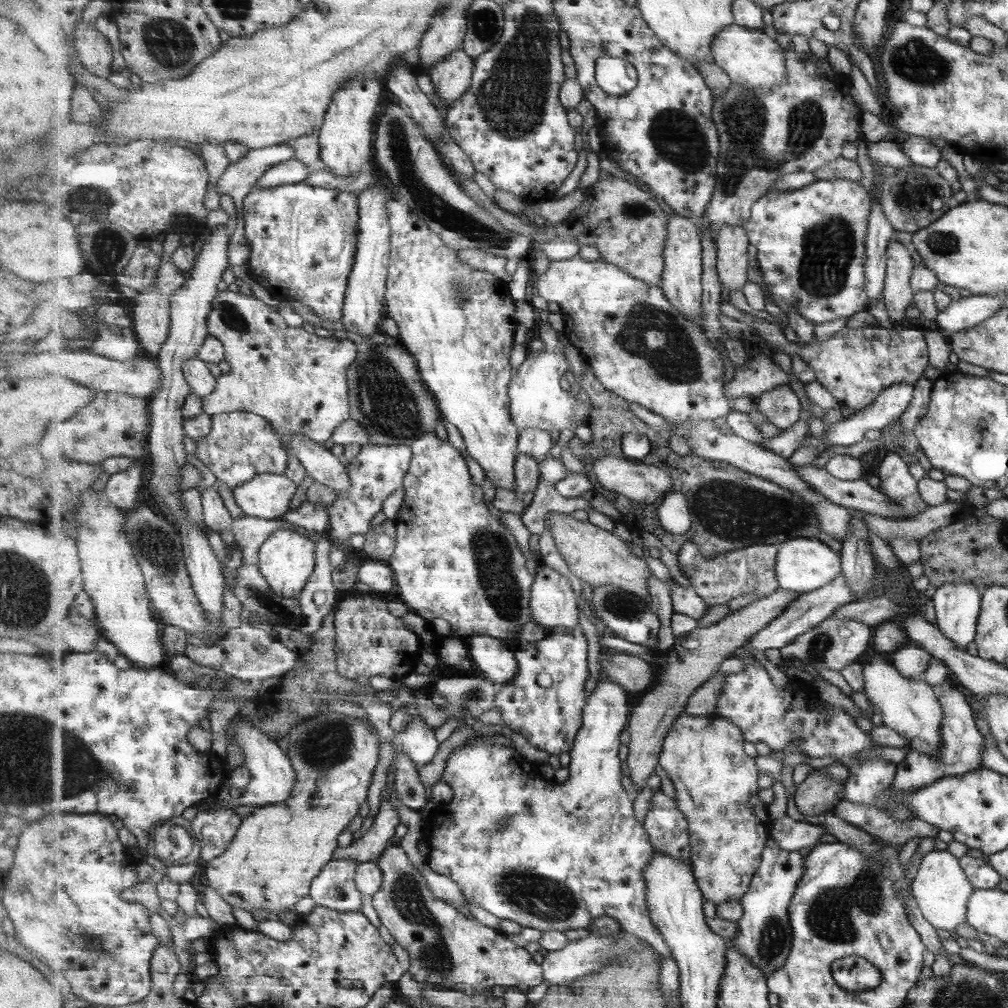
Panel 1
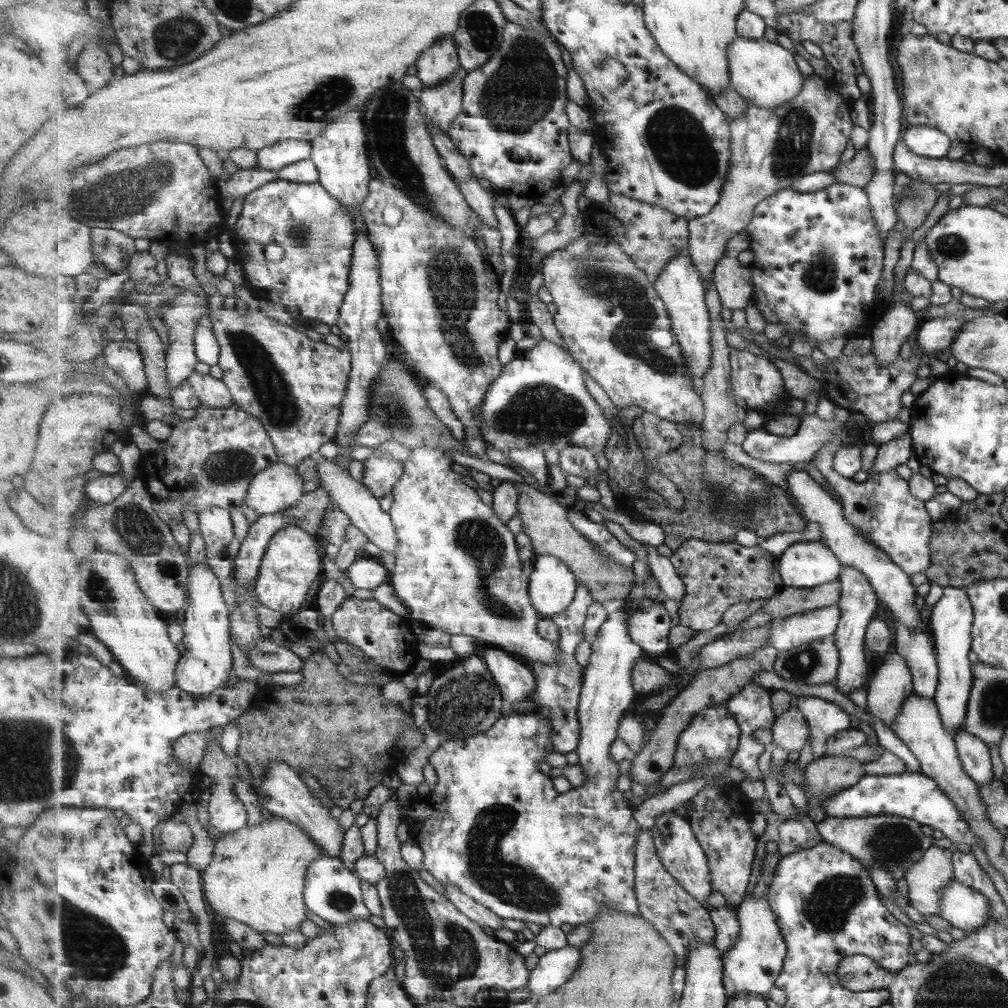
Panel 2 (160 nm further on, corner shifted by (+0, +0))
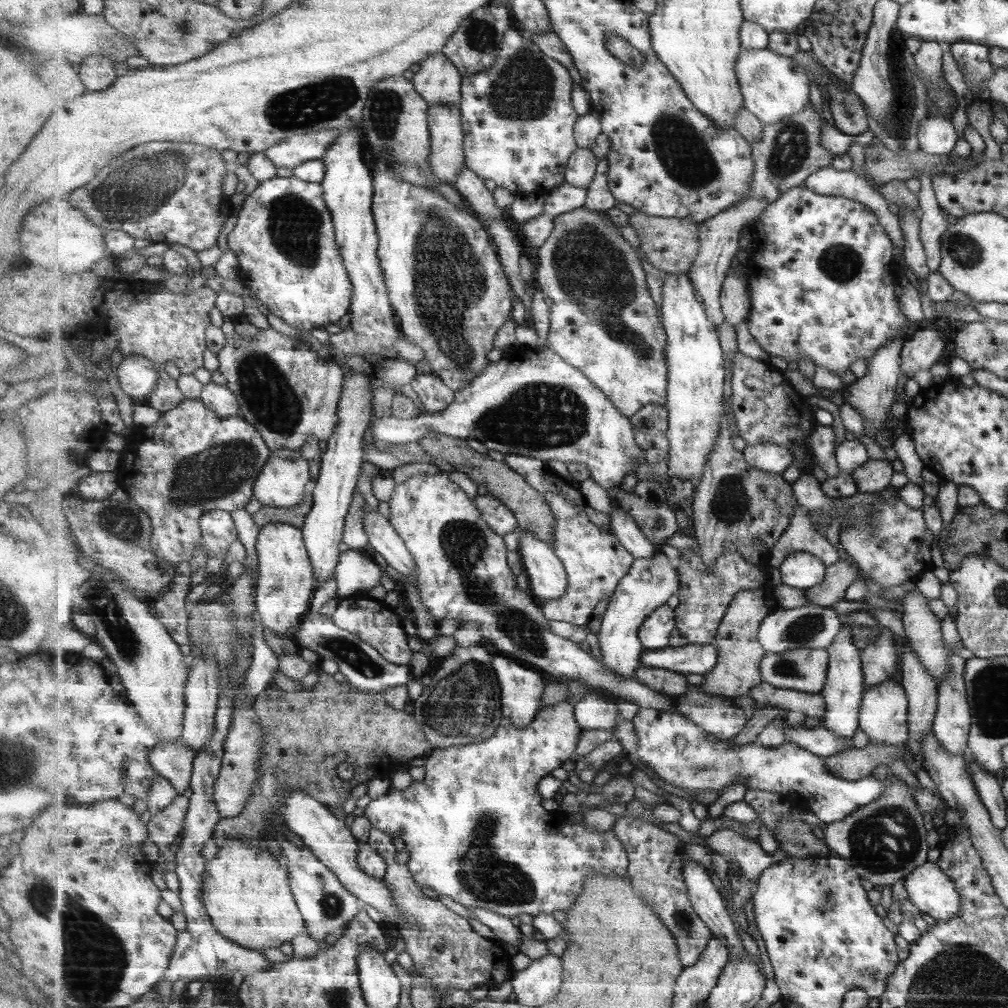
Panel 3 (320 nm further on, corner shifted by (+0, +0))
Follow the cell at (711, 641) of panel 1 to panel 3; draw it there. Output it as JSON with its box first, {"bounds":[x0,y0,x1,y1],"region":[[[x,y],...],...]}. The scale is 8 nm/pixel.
{"bounds":[805,560,857,607],"region":[[[839,560],[833,566],[827,567],[827,574],[821,585],[805,591],[807,605],[831,607],[844,600],[845,590],[857,580],[857,568],[847,562]]]}

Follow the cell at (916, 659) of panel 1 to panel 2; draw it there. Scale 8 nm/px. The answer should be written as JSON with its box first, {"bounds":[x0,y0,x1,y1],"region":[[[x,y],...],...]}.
{"bounds":[863,653,912,729],"region":[[[891,653],[863,687],[871,717],[879,718],[890,729],[901,705],[912,694],[911,675],[897,653]]]}

